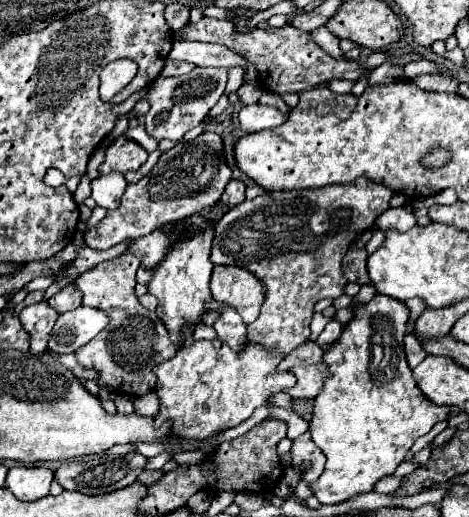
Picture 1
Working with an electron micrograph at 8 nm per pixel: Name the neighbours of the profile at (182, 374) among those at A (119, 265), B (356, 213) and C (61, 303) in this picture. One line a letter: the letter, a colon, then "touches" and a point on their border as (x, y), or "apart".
A: touches (159, 363)
B: touches (267, 347)
C: apart

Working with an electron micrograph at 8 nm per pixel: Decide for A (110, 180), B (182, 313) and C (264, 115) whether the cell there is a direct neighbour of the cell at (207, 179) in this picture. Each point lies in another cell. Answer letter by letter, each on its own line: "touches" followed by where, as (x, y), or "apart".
A: touches (120, 198)
B: touches (189, 215)
C: apart

